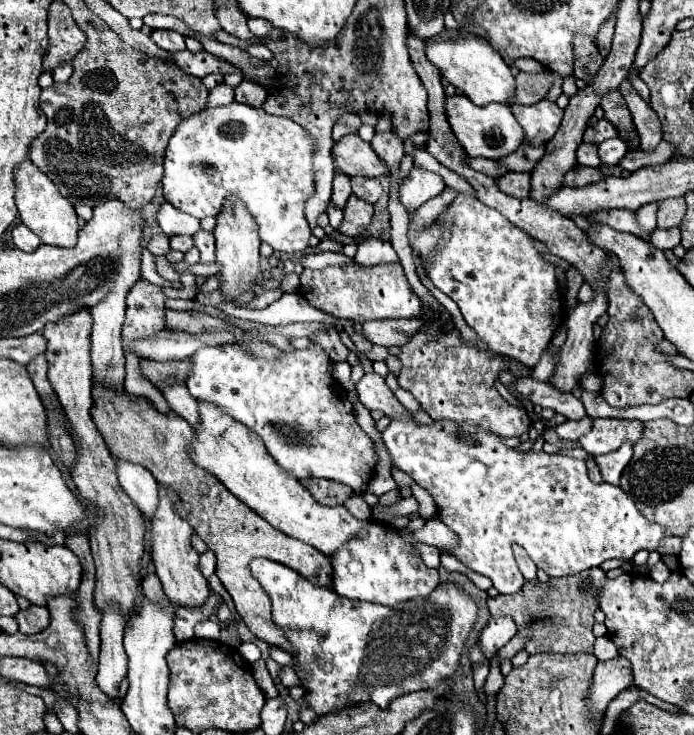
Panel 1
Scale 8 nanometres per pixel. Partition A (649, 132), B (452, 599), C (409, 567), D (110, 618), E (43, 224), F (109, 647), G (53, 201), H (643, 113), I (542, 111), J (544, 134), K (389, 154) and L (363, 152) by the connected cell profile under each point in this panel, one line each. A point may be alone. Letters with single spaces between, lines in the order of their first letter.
A H
B
C
D F
E G
I J
K
L

